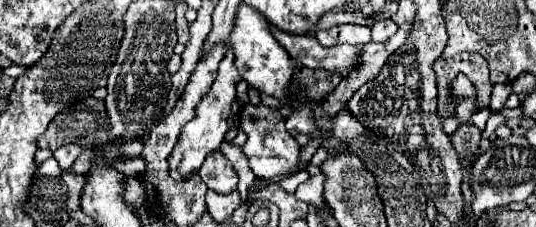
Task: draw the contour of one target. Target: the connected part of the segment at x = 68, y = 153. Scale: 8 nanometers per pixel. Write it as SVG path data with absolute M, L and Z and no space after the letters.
M64 145L64 147L58 147L54 151L54 159L58 161L58 165L62 169L70 169L72 163L76 161L76 157L82 153L82 147L76 147L76 145Z

